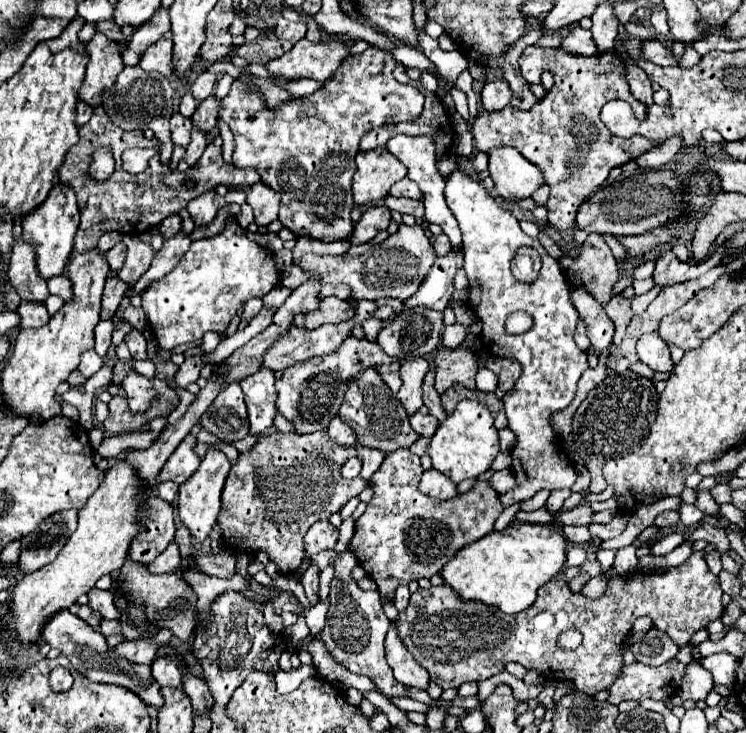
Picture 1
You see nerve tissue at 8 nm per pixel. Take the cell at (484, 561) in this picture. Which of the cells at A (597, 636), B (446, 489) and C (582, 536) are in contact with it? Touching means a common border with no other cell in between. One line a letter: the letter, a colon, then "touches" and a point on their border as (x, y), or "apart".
A: touches (495, 606)
B: apart
C: touches (563, 535)

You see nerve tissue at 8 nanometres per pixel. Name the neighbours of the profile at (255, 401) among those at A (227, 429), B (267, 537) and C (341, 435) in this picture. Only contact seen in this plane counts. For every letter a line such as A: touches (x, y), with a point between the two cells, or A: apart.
A: touches (245, 405)
B: touches (266, 433)
C: apart

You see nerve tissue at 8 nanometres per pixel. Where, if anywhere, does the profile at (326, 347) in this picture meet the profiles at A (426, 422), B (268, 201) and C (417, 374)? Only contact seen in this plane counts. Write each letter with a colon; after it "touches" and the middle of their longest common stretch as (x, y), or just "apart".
A: apart
B: apart
C: apart

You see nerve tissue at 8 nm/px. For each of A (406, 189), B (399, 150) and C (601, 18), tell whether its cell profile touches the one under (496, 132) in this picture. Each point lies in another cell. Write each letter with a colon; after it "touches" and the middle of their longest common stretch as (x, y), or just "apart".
A: apart
B: apart
C: touches (606, 51)

